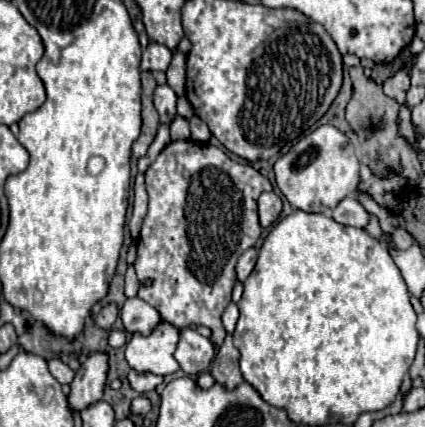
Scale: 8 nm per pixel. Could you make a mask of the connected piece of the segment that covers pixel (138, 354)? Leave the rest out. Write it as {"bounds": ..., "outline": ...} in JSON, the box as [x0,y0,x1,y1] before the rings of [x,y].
{"bounds":[125,323,179,375],"outline":[[[161,323],[151,335],[143,337],[135,333],[125,345],[125,357],[131,369],[137,373],[171,375],[179,369],[173,353],[179,341],[179,333],[171,323]]]}

